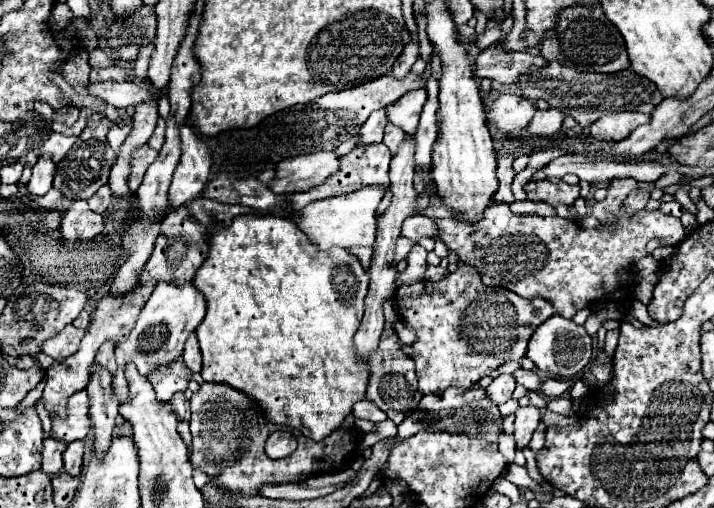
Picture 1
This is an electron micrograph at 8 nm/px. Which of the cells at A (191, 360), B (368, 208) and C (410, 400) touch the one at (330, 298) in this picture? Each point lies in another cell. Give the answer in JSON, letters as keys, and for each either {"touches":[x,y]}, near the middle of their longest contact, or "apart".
{"A":{"touches":[199,349]},"B":{"touches":[315,244]},"C":{"touches":[367,380]}}

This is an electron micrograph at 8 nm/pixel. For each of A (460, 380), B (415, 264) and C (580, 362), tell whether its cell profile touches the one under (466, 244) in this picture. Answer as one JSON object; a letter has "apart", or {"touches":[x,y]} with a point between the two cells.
{"A":{"touches":[508,289]},"B":"apart","C":{"touches":[563,316]}}

